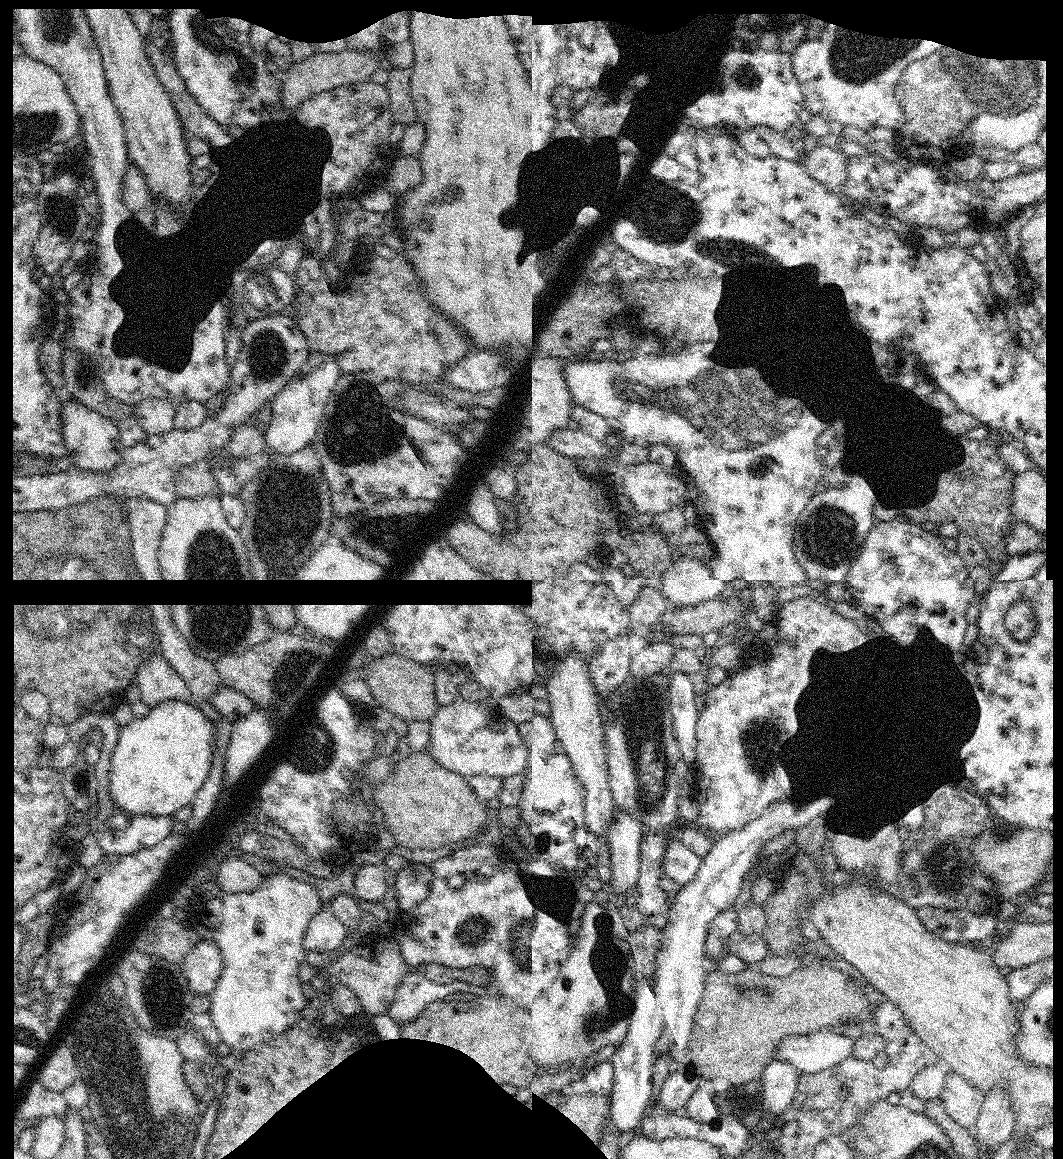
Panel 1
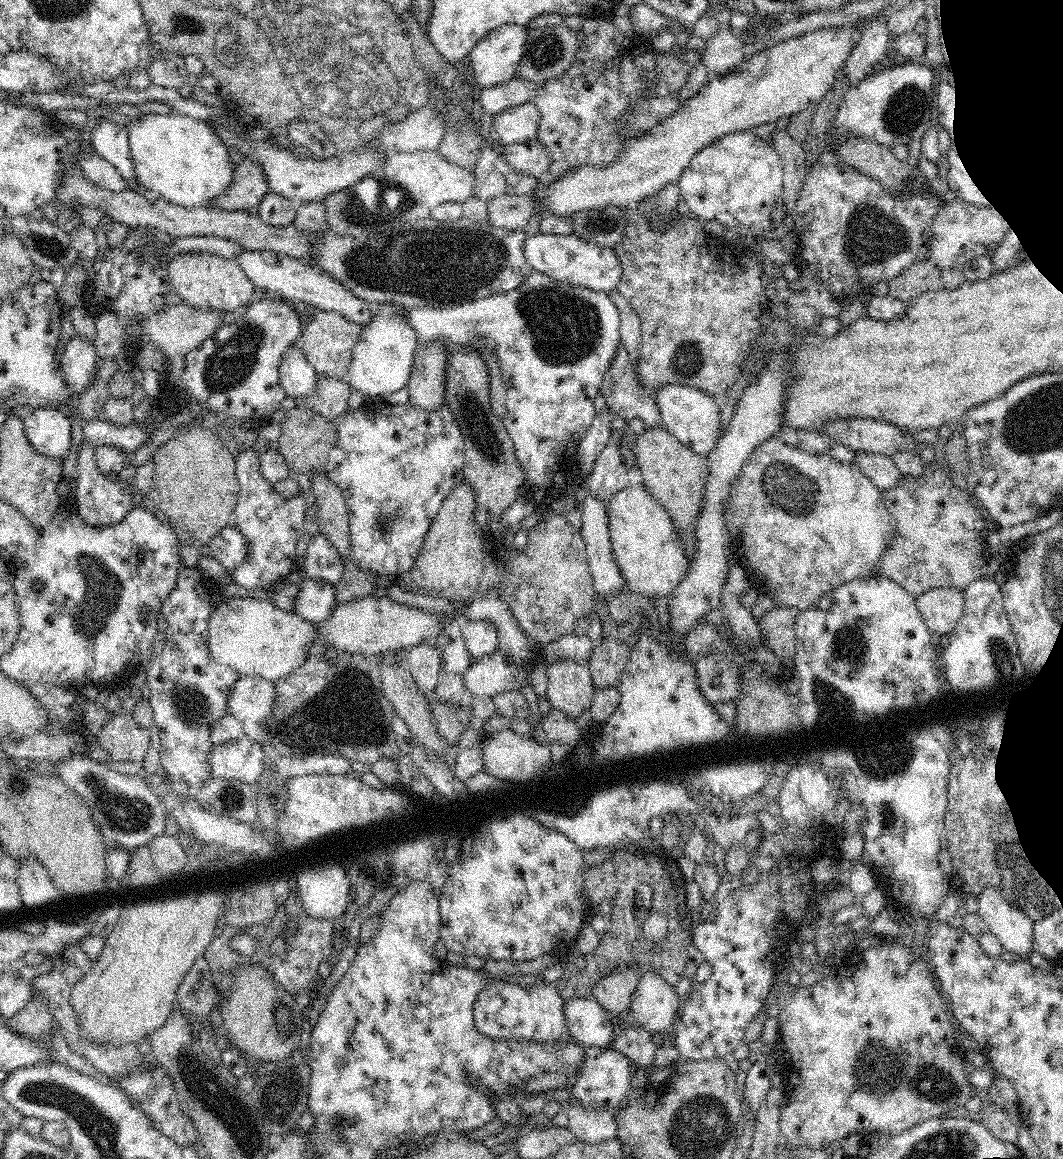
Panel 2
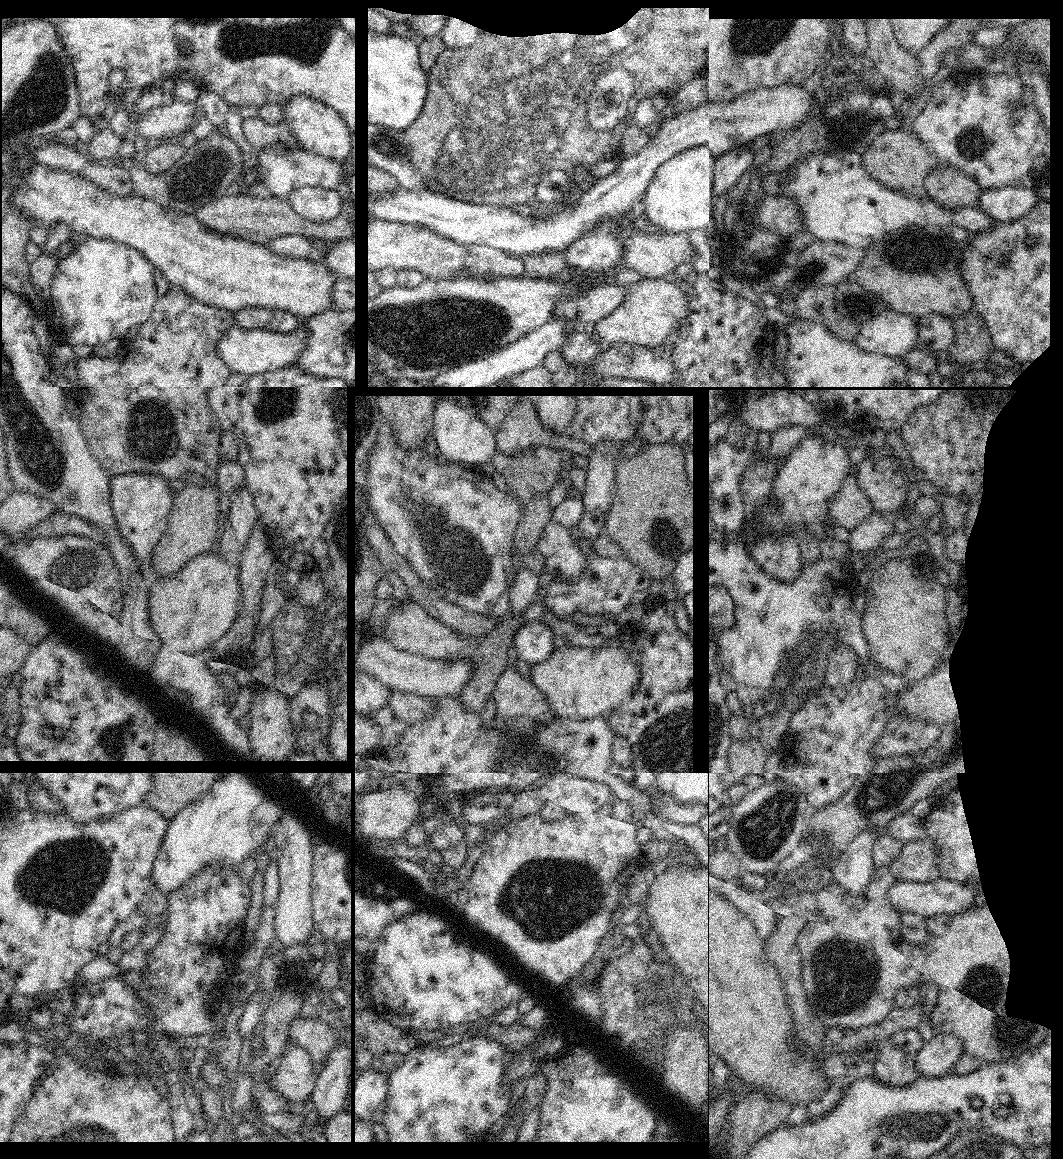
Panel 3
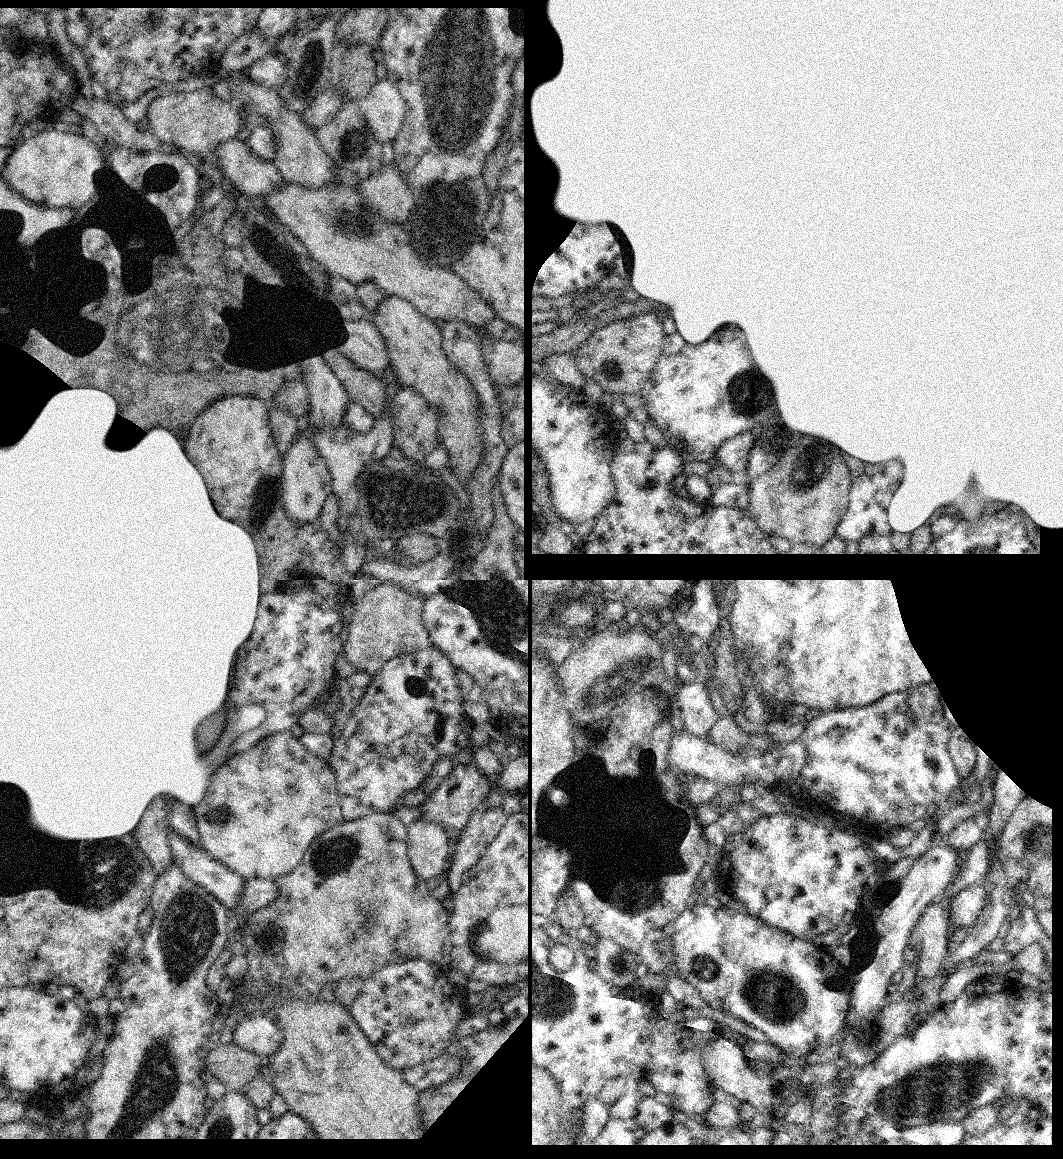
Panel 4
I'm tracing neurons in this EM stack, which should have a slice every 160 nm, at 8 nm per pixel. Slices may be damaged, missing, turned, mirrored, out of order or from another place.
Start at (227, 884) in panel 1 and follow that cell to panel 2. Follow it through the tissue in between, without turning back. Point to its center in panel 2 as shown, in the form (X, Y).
(78, 362)

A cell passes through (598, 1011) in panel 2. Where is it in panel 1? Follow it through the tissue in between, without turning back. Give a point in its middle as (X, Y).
(1015, 574)

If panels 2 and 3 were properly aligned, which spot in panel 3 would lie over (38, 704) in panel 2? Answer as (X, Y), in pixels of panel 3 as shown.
(844, 722)

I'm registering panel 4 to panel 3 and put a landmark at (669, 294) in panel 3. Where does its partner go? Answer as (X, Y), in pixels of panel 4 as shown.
(164, 105)

